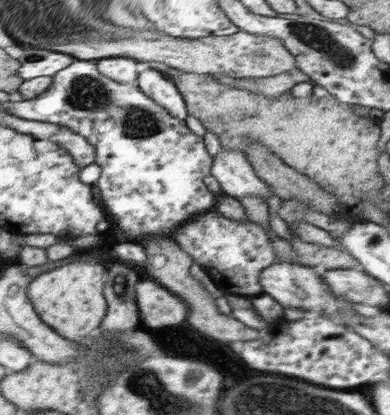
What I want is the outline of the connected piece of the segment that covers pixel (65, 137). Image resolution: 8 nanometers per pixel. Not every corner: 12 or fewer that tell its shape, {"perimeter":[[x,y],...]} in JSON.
{"perimeter":[[56,128],[57,143],[82,168],[94,162],[94,146],[83,136]]}

